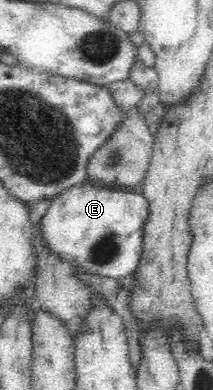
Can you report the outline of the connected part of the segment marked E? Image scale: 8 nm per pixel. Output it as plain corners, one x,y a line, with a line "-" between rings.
92,182
71,186
53,197
49,208
41,218
43,235
57,257
73,267
81,266
84,272
119,279
135,273
143,254
143,230
149,218
149,201
142,193
130,189
107,189

